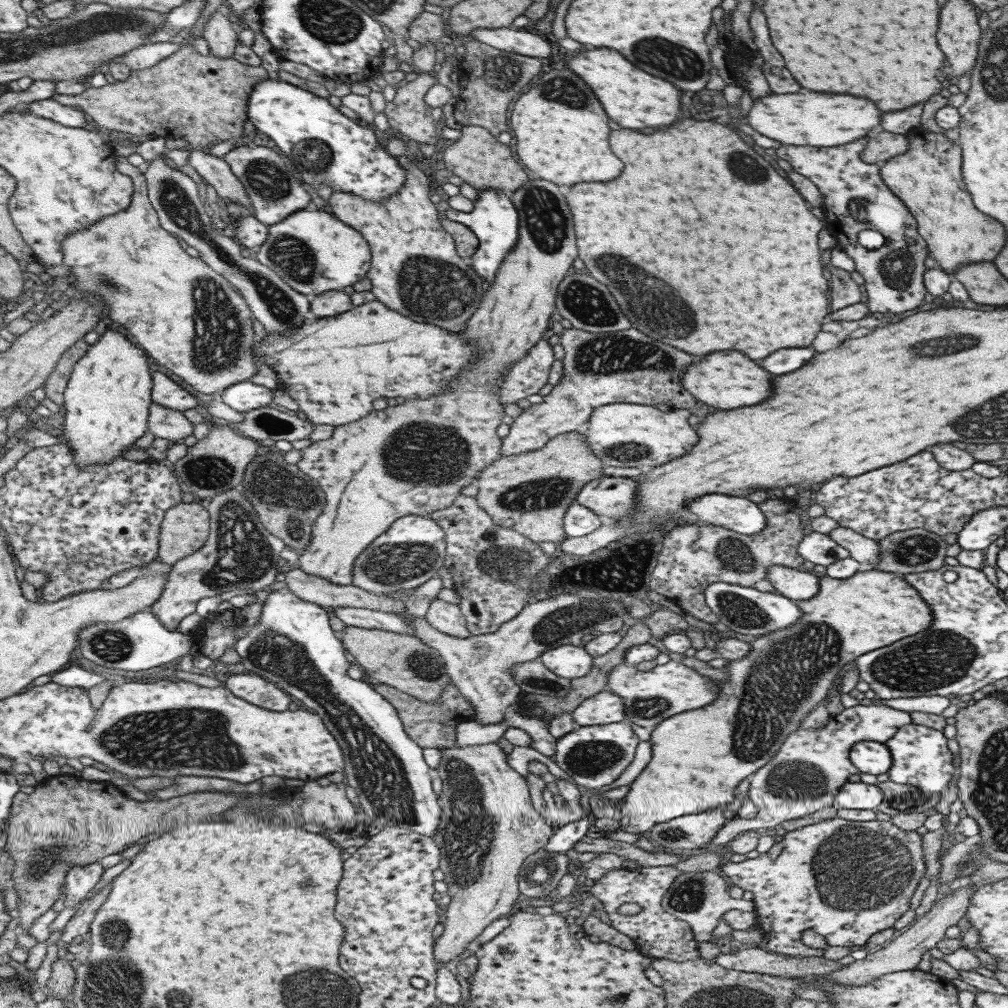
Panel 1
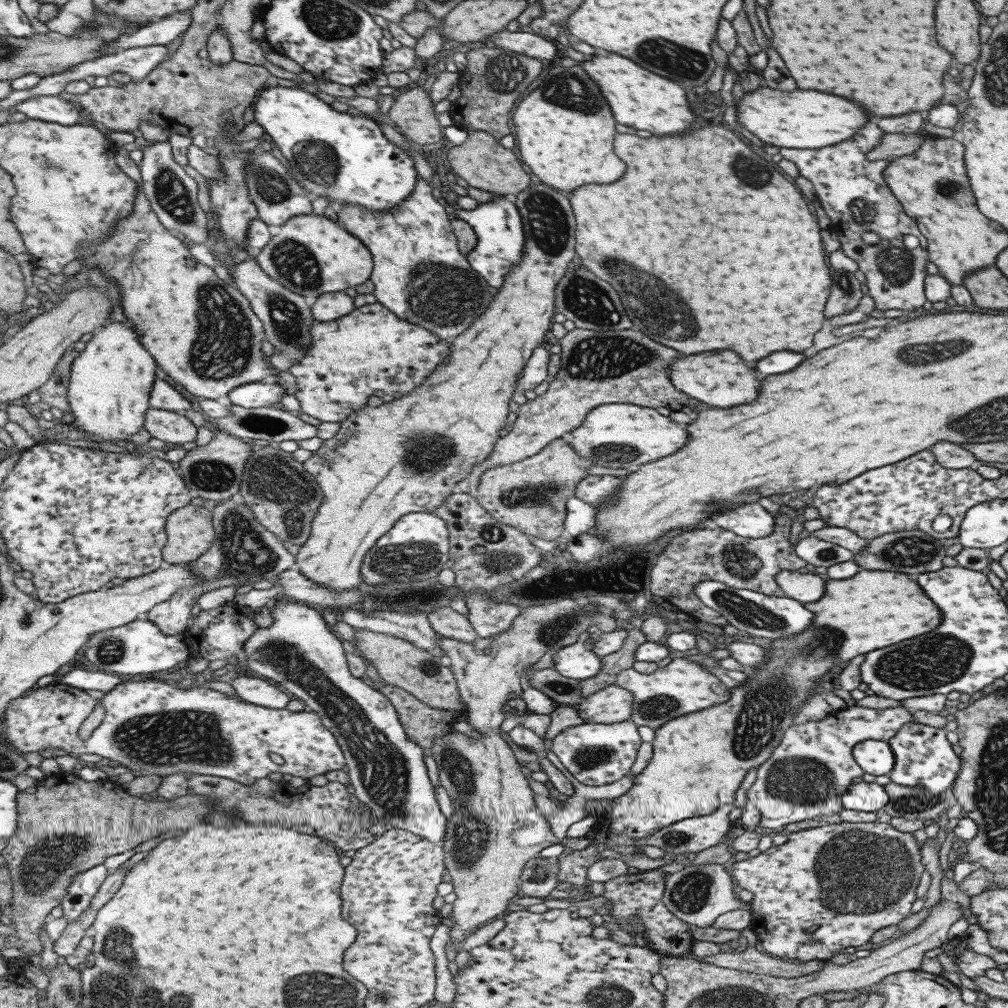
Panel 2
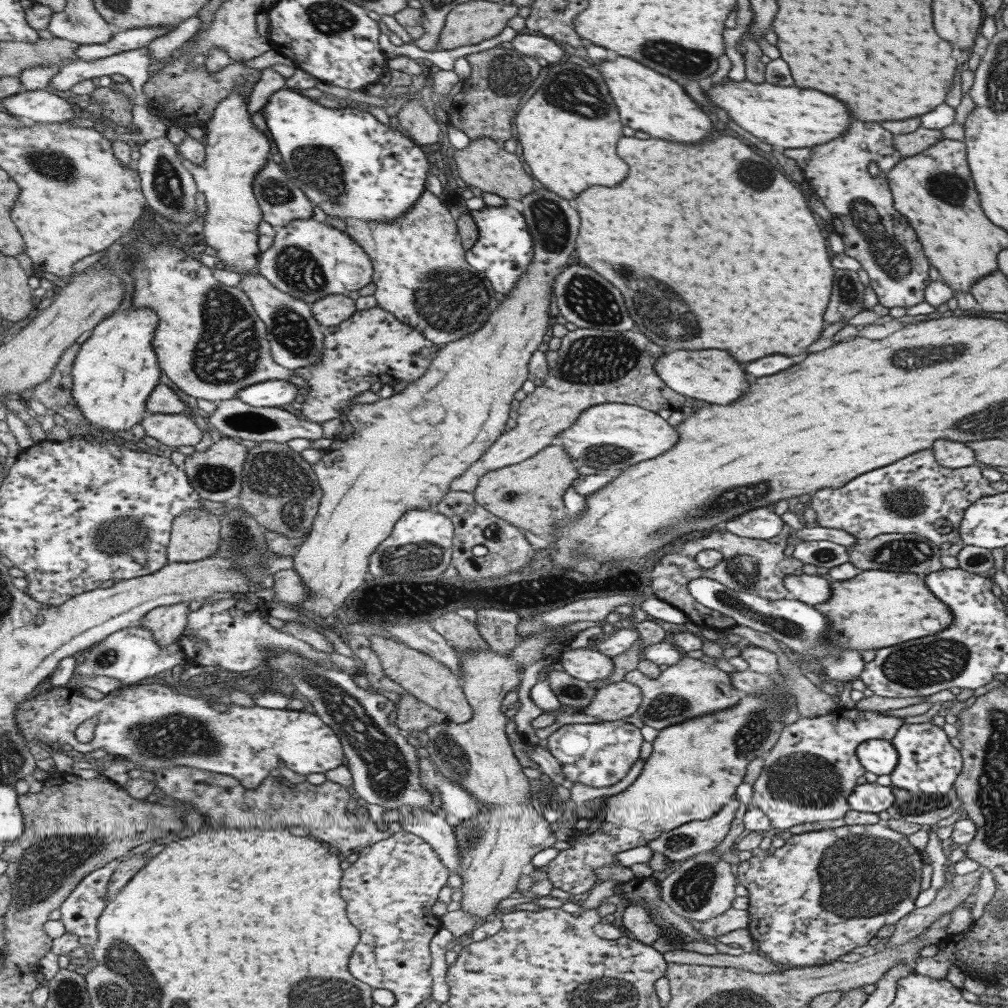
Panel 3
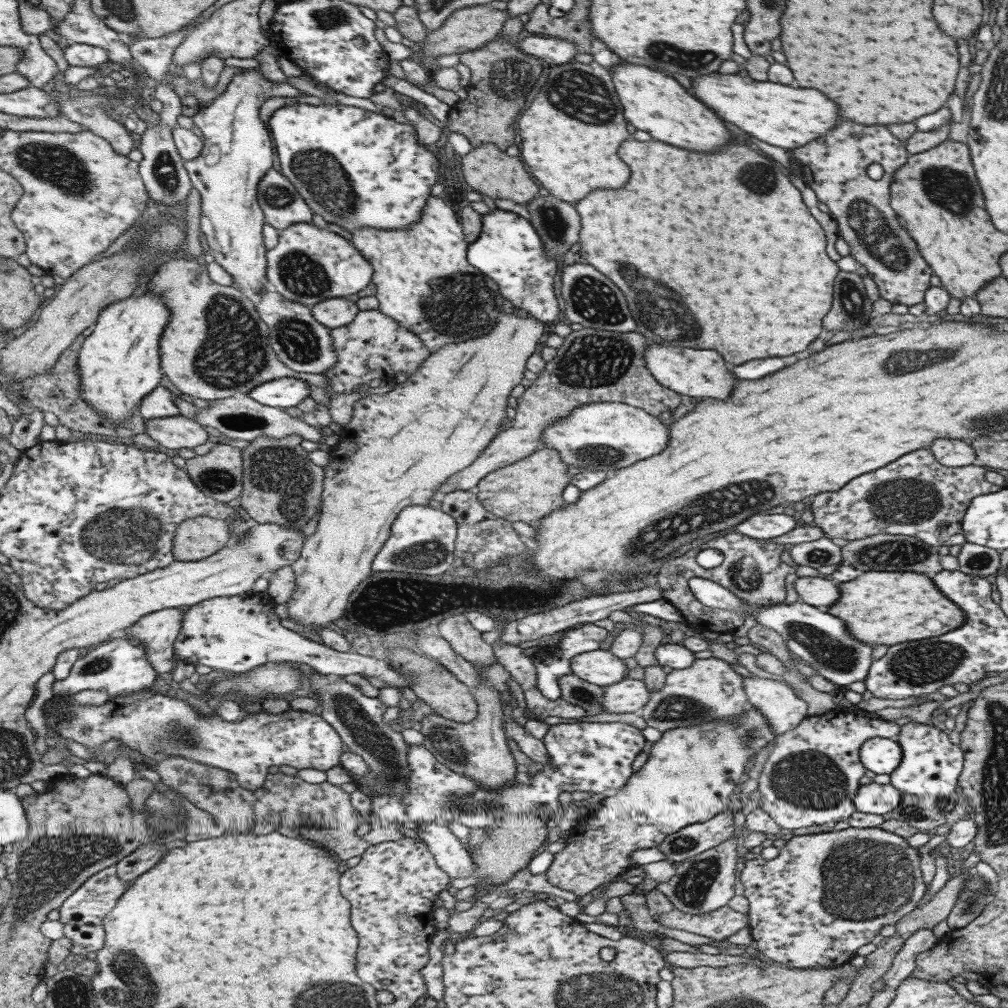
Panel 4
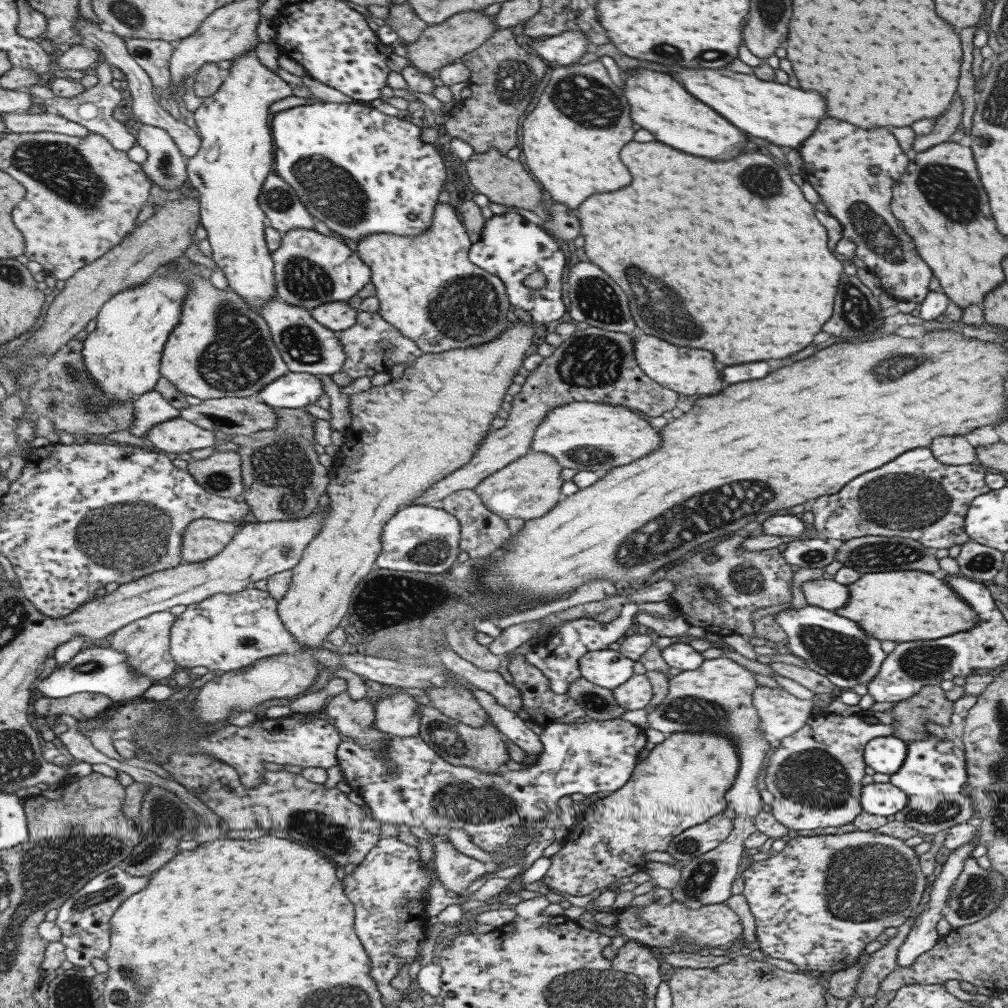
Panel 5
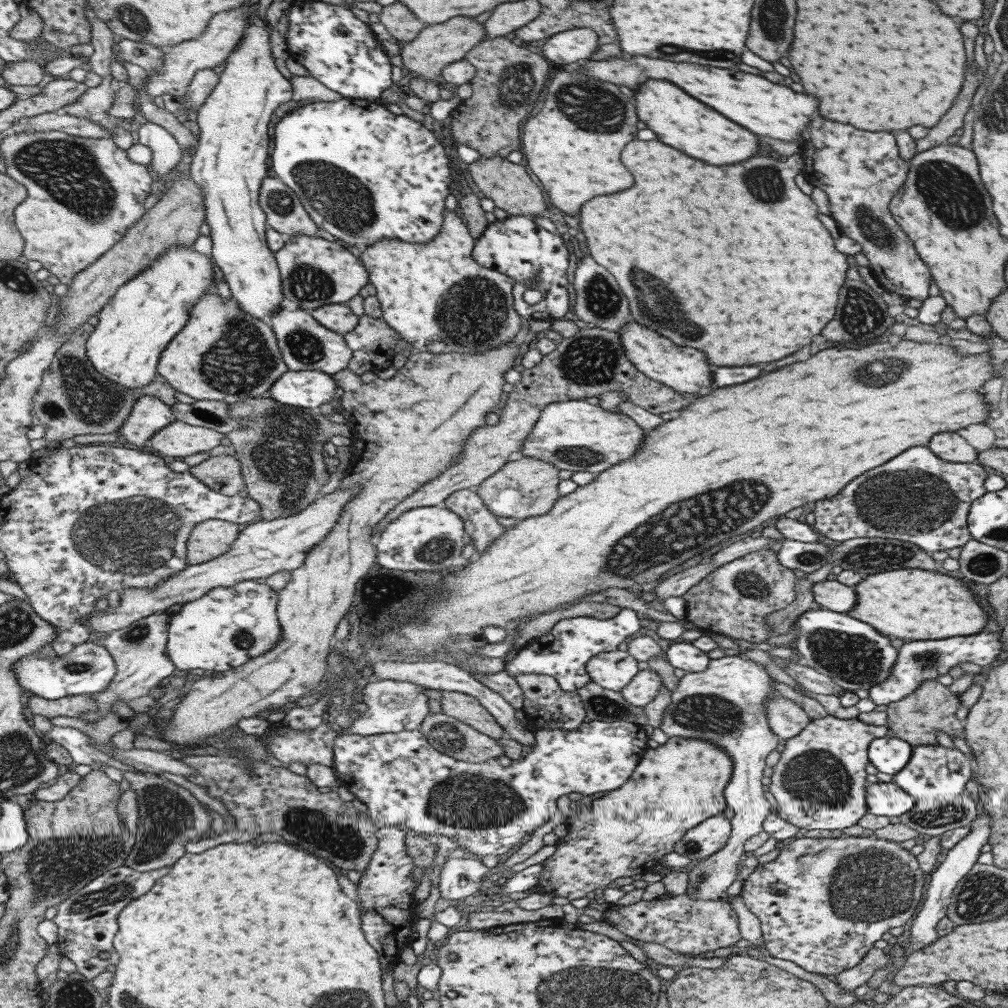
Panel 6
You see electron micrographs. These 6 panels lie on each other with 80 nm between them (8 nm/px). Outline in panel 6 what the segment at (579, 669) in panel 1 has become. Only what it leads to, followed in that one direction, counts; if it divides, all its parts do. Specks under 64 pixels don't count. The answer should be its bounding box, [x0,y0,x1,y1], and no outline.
[584,649,638,692]

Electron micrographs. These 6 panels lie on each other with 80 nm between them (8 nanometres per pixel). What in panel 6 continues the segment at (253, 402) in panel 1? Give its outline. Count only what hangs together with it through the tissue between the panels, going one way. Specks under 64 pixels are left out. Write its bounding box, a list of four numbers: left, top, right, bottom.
[267,371,337,409]

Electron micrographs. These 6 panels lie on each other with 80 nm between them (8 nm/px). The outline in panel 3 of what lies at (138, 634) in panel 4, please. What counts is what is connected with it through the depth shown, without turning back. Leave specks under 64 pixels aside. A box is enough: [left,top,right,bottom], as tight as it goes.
[140,601,189,646]

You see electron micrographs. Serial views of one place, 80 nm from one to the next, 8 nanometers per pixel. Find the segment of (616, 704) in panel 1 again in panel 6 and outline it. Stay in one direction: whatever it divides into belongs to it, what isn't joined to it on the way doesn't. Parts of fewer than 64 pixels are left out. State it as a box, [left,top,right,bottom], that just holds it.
[623,668,662,707]

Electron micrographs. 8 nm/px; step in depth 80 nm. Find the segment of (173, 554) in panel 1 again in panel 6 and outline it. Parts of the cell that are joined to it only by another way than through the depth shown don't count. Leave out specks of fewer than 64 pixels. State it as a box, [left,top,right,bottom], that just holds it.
[186,520,241,564]

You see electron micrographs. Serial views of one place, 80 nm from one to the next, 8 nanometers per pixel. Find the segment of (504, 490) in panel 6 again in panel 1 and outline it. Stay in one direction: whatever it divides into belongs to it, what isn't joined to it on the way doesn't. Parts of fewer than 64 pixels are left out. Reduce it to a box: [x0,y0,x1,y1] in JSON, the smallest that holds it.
[474,431,603,543]

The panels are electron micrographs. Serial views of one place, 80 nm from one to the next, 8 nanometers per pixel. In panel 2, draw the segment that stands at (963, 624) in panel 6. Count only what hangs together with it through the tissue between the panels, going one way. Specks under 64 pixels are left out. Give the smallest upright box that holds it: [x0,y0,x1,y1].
[557,568,940,891]

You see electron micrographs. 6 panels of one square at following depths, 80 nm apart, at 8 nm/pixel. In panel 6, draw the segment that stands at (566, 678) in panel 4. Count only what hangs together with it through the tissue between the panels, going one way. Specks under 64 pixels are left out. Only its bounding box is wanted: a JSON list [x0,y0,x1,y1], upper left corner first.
[576,682,644,723]

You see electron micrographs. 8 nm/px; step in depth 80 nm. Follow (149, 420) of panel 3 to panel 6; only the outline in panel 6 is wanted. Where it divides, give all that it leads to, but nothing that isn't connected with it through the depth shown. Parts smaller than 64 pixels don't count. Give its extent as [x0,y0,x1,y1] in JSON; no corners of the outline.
[148,420,222,460]

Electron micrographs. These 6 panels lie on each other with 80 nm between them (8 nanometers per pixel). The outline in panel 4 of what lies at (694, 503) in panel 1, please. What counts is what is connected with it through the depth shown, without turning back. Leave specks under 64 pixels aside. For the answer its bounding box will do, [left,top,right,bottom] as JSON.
[733,514,799,540]

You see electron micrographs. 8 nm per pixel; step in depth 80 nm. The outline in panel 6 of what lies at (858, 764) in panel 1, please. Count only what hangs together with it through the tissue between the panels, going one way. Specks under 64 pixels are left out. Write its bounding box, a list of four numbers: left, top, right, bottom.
[867,737,912,776]

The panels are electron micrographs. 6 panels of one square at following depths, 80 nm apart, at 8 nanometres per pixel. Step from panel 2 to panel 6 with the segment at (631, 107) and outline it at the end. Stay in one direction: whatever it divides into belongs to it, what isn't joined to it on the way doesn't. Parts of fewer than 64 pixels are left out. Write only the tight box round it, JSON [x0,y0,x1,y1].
[635,80,757,166]

